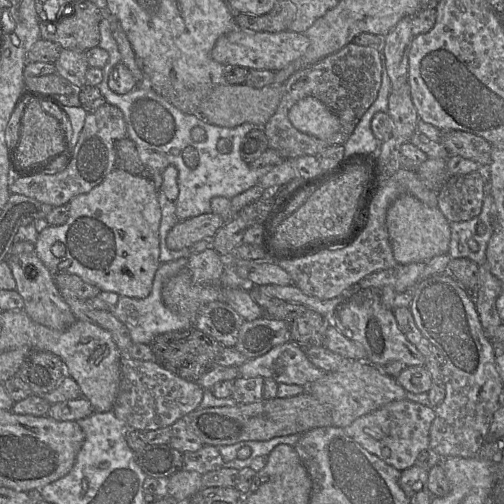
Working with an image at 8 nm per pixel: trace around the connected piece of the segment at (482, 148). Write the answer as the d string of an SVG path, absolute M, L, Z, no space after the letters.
M441 131L440 143L450 155L477 162L482 167L491 164L492 146L484 138L464 131Z

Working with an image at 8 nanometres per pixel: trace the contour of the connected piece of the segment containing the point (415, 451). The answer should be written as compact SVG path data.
M405 398L358 417L343 430L370 453L403 471L415 465L418 455L429 447L429 432L434 418L434 408Z

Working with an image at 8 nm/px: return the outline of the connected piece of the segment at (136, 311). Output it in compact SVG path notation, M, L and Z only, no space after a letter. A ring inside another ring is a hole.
M187 257L177 260L161 263L155 273L151 293L142 299L121 296L115 306L109 305L109 311L120 320L129 330L133 343L149 344L152 339L163 333L188 328L191 325L191 319L171 312L162 301L162 288L167 280L177 275L188 263Z

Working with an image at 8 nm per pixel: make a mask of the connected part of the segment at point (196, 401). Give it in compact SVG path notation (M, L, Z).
M122 356L120 387L113 412L131 428L147 432L172 426L178 419L195 411L203 399L203 392L198 382L178 377L154 359L142 361Z

